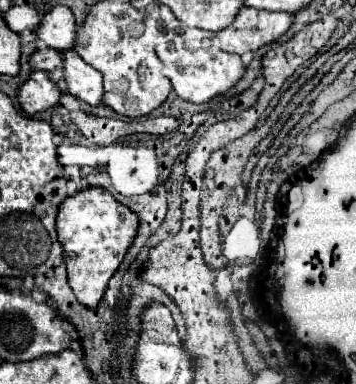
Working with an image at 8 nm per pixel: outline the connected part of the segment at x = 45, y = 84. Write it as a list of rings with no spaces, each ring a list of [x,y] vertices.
[[[33,71],[19,89],[19,103],[27,115],[35,115],[59,105],[61,95],[63,91],[49,79],[47,71]]]

